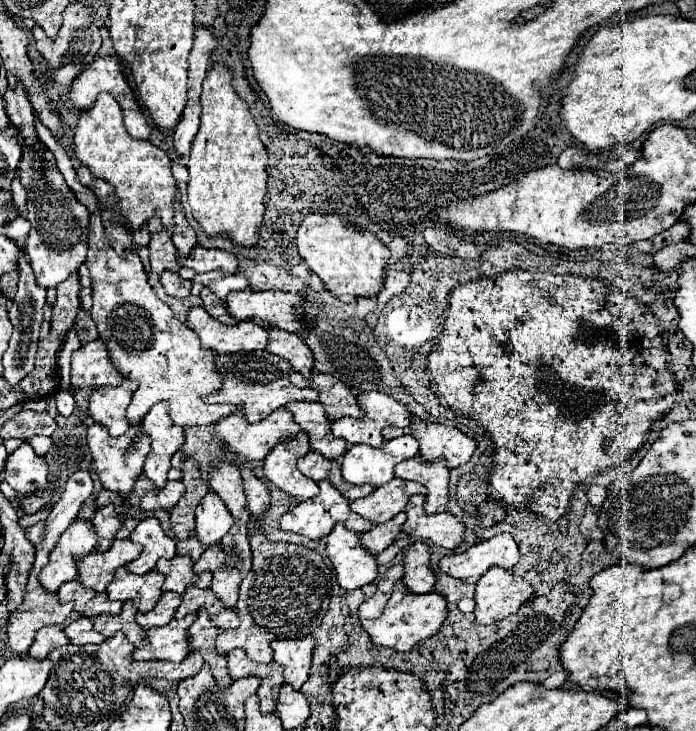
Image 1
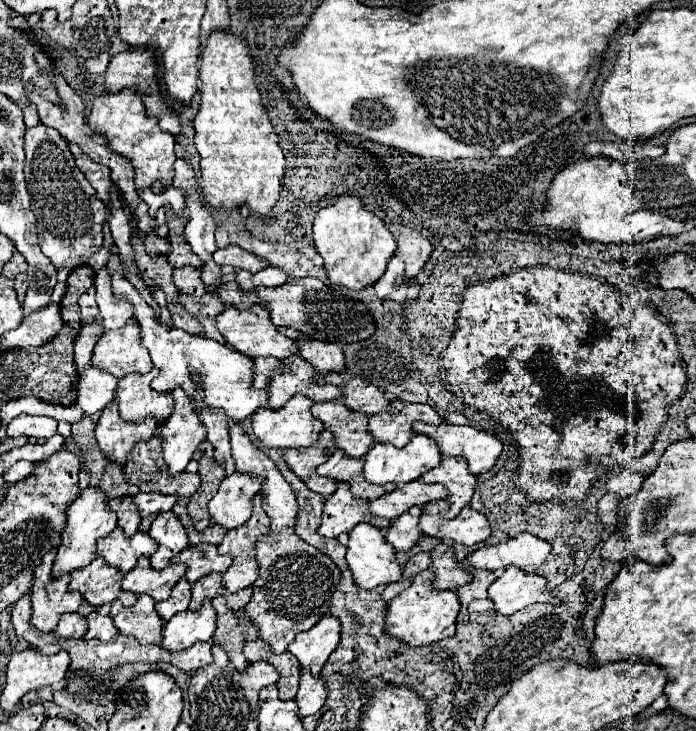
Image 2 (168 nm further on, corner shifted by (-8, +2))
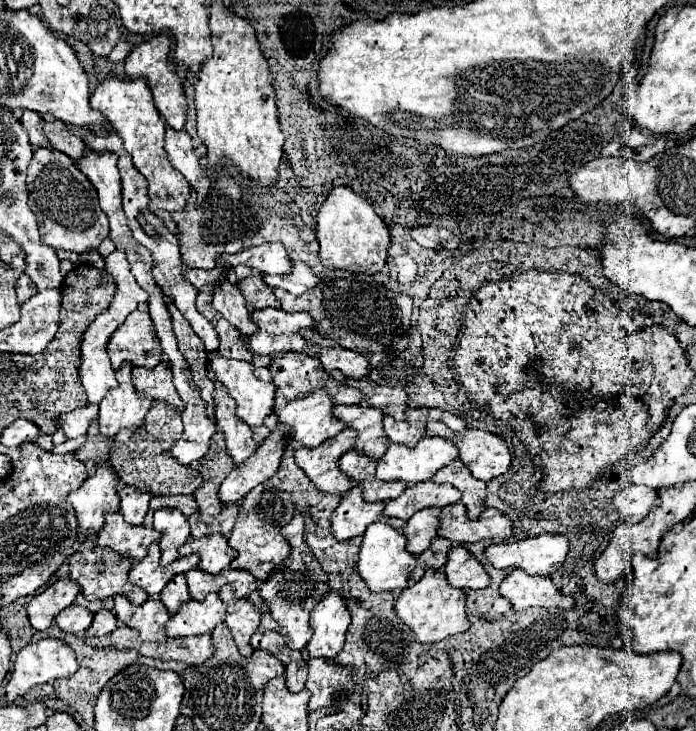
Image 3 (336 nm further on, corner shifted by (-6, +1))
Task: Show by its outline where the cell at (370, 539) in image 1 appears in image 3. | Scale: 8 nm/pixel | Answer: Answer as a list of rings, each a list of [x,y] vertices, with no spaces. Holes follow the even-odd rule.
[[[428,507],[422,509],[418,513],[414,513],[406,525],[402,527],[402,533],[406,535],[406,549],[410,553],[420,555],[424,549],[428,549],[428,545],[432,543],[432,537],[436,535],[438,529],[438,507]]]

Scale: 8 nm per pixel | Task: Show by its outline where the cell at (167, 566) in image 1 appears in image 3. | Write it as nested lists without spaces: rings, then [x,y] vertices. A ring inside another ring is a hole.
[[[210,535],[210,537],[202,537],[202,539],[190,539],[178,549],[178,553],[180,553],[180,557],[190,555],[190,553],[200,555],[198,569],[202,569],[206,573],[212,573],[212,575],[230,567],[232,559],[236,557],[234,549],[228,547],[228,539],[224,535]]]

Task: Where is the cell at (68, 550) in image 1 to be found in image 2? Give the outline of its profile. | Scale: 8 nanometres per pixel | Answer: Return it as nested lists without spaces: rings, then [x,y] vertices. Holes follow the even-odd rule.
[[[88,486],[86,490],[82,490],[78,498],[70,504],[66,514],[68,514],[68,524],[66,524],[66,530],[62,532],[62,544],[54,560],[54,568],[52,568],[54,576],[60,576],[64,572],[84,568],[84,564],[90,564],[96,558],[96,540],[108,536],[116,528],[116,512],[108,508],[108,498],[102,488]]]

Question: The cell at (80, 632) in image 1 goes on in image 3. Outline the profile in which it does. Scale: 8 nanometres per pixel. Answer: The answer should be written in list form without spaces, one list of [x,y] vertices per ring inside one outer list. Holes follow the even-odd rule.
[[[98,611],[94,613],[94,621],[90,625],[90,629],[86,631],[88,637],[102,637],[102,635],[108,635],[116,629],[116,617],[112,615],[112,611]]]

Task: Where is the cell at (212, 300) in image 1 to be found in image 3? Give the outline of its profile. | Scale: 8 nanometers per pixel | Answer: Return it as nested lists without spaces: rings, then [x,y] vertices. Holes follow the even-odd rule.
[[[250,275],[250,277],[238,281],[238,289],[244,296],[246,307],[250,313],[254,309],[280,308],[273,290],[262,281],[260,275]]]

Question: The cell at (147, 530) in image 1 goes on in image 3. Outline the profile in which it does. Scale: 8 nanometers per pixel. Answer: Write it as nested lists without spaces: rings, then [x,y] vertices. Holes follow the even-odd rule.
[[[158,509],[154,513],[154,529],[162,533],[160,565],[166,567],[178,557],[178,547],[190,537],[190,525],[178,509]]]

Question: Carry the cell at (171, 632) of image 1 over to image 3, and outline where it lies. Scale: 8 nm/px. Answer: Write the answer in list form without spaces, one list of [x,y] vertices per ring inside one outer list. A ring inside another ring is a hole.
[[[210,593],[204,601],[190,599],[180,607],[176,615],[170,617],[166,625],[166,637],[192,637],[212,633],[212,629],[224,621],[226,605],[220,601],[218,593]]]

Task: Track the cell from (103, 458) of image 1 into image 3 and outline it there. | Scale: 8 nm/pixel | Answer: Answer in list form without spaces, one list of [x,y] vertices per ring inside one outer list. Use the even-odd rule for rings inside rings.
[[[122,365],[122,369],[116,371],[118,387],[110,389],[110,393],[100,403],[100,435],[106,439],[114,439],[120,429],[140,429],[144,425],[144,417],[148,409],[152,407],[152,401],[146,397],[138,397],[134,393],[132,385],[132,367]]]

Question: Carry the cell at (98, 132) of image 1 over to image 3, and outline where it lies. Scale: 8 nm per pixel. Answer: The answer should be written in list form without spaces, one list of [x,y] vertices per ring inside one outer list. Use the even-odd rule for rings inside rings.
[[[106,79],[102,81],[94,95],[90,97],[90,107],[94,111],[100,111],[106,121],[112,125],[112,129],[124,139],[124,149],[132,155],[134,167],[146,177],[148,181],[148,197],[150,197],[150,211],[156,213],[160,209],[164,211],[182,211],[188,195],[190,195],[190,185],[188,181],[182,177],[182,173],[178,173],[168,157],[166,157],[166,149],[164,149],[164,121],[154,105],[152,93],[146,85],[146,81],[142,79],[134,79],[134,81],[126,81],[126,79]]]

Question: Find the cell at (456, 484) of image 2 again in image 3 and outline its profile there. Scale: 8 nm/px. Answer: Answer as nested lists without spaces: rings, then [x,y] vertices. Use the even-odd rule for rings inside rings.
[[[456,459],[450,465],[442,467],[432,477],[432,481],[434,483],[450,483],[450,485],[454,485],[462,495],[460,503],[466,507],[466,513],[468,513],[470,519],[474,519],[474,517],[478,517],[482,513],[486,483],[476,479],[460,459]]]

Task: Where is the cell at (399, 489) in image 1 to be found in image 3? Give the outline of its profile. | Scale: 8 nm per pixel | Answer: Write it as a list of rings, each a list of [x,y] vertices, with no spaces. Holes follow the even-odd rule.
[[[416,483],[408,487],[400,497],[386,501],[384,515],[388,517],[398,517],[398,519],[410,519],[416,511],[426,509],[426,507],[446,507],[452,503],[460,501],[460,493],[448,485],[448,483]]]

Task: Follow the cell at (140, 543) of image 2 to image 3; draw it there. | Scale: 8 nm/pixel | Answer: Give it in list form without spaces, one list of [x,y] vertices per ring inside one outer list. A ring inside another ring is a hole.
[[[112,513],[106,515],[104,531],[98,535],[96,543],[138,563],[148,553],[148,545],[154,541],[158,541],[158,533],[154,533],[154,529],[146,529],[142,525],[134,527],[126,523],[120,513]]]

